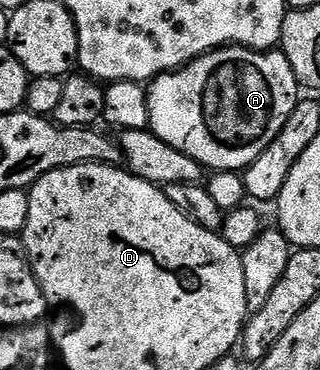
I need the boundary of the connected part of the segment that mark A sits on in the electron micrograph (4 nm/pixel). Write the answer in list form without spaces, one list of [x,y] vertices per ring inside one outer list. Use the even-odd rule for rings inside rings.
[[[228,46],[216,48],[191,60],[184,68],[176,68],[150,81],[147,88],[149,102],[150,129],[169,142],[173,150],[189,154],[204,169],[218,172],[236,172],[247,168],[277,138],[281,126],[293,114],[296,104],[301,99],[301,85],[289,66],[289,58],[281,50],[255,52],[251,48]]]

